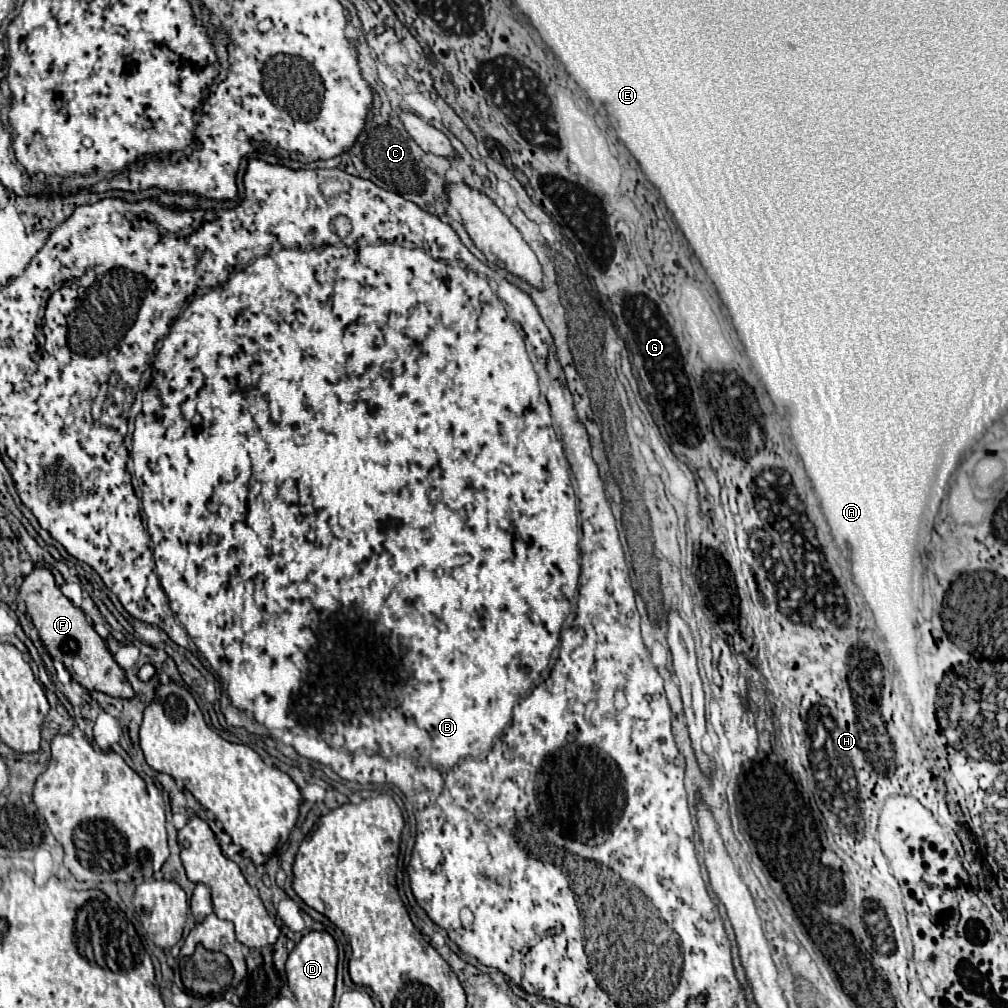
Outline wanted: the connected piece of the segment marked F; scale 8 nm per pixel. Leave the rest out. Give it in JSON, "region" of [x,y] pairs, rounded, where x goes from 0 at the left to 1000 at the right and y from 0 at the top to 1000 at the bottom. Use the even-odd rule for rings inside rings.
{"region":[[[36,562],[32,565],[32,569],[28,569],[24,573],[18,593],[26,597],[26,605],[32,613],[32,619],[36,621],[36,625],[40,629],[40,635],[48,643],[48,649],[52,653],[60,655],[67,663],[67,667],[71,669],[73,675],[77,675],[85,685],[95,685],[95,687],[103,687],[107,690],[125,692],[125,694],[133,692],[133,685],[127,679],[127,675],[123,671],[123,665],[115,659],[113,651],[105,643],[105,637],[97,631],[93,621],[85,615],[83,607],[79,603],[75,603],[60,587],[50,563]],[[75,653],[81,655],[81,659],[85,661],[85,671],[75,671],[75,665],[73,665],[73,655]]]}

